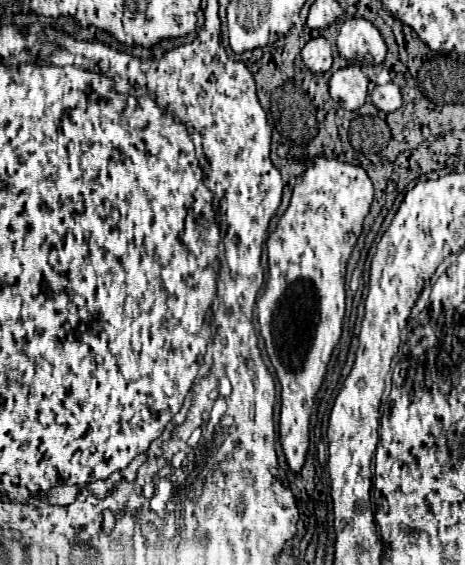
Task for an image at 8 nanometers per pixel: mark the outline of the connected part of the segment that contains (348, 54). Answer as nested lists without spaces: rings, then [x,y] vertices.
[[[347,18],[341,22],[337,50],[345,60],[363,64],[381,64],[387,54],[379,30],[365,18]]]

